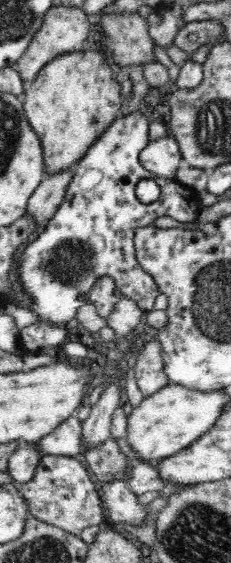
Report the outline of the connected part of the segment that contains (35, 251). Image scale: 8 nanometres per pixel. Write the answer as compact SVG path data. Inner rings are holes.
M135 111L126 117L118 117L89 147L83 157L73 165L71 181L67 186L63 201L48 221L43 232L30 241L19 257L17 279L23 293L32 301L33 311L40 321L69 323L81 312L85 301L81 295L89 293L97 279L108 276L115 282L116 289L125 297L137 302L141 311L153 311L155 299L161 295L155 280L139 265L136 258L134 239L136 229L153 224L163 215L173 217L179 223L195 222L203 205L199 192L183 185L175 179L164 178L147 171L141 166L139 154L149 145L149 124L151 120ZM141 179L154 179L160 187L156 201L142 203L135 194L135 187Z

